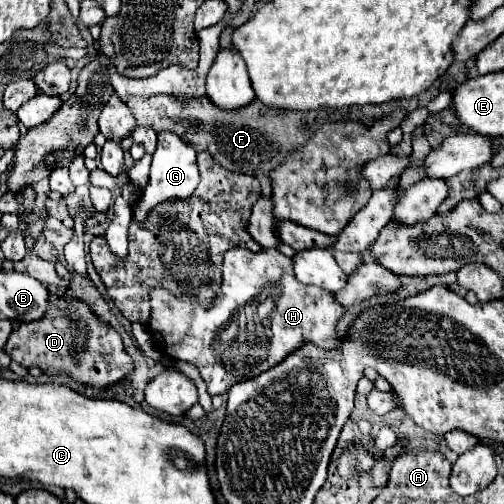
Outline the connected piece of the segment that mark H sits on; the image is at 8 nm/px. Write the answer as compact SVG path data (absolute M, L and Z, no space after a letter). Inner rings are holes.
M234 247L224 253L222 287L208 307L180 301L166 289L154 287L150 291L148 329L160 353L174 361L196 365L208 385L208 393L222 395L234 383L268 371L304 341L312 341L324 349L338 347L334 327L342 313L344 307L330 293L316 285L302 285L294 277L292 261L286 255L276 249L254 253L246 247ZM244 309L260 309L260 323L258 315L252 317L252 311ZM232 335L234 345L238 345L240 335L240 353L228 349Z

